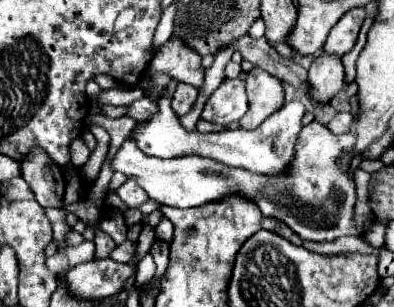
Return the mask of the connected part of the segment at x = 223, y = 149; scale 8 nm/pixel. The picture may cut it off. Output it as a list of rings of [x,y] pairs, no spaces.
[[[172,79],[166,88],[166,94],[158,100],[159,114],[151,118],[146,126],[136,127],[130,136],[136,137],[138,147],[150,157],[182,157],[182,155],[202,155],[216,159],[230,167],[242,167],[252,173],[260,175],[288,175],[296,161],[296,141],[302,131],[302,117],[306,113],[302,103],[284,103],[284,107],[276,113],[272,113],[260,127],[246,131],[246,129],[230,129],[220,133],[188,133],[180,121],[174,117],[174,111],[170,107],[172,95],[176,91],[178,83]]]

